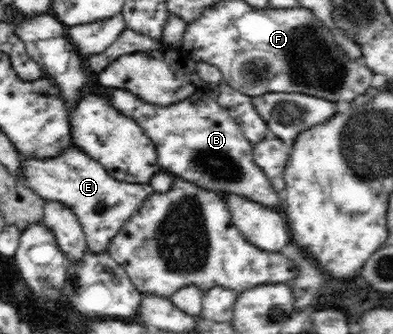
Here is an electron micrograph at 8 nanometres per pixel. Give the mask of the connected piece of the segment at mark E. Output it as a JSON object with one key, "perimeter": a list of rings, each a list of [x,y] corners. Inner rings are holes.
{"perimeter":[[[76,146],[66,148],[60,156],[44,160],[28,160],[24,157],[20,164],[26,186],[40,198],[59,202],[76,215],[87,240],[87,250],[92,254],[107,252],[106,248],[124,223],[140,210],[144,200],[155,193],[148,184],[130,184],[116,180],[102,164],[92,160]]]}

